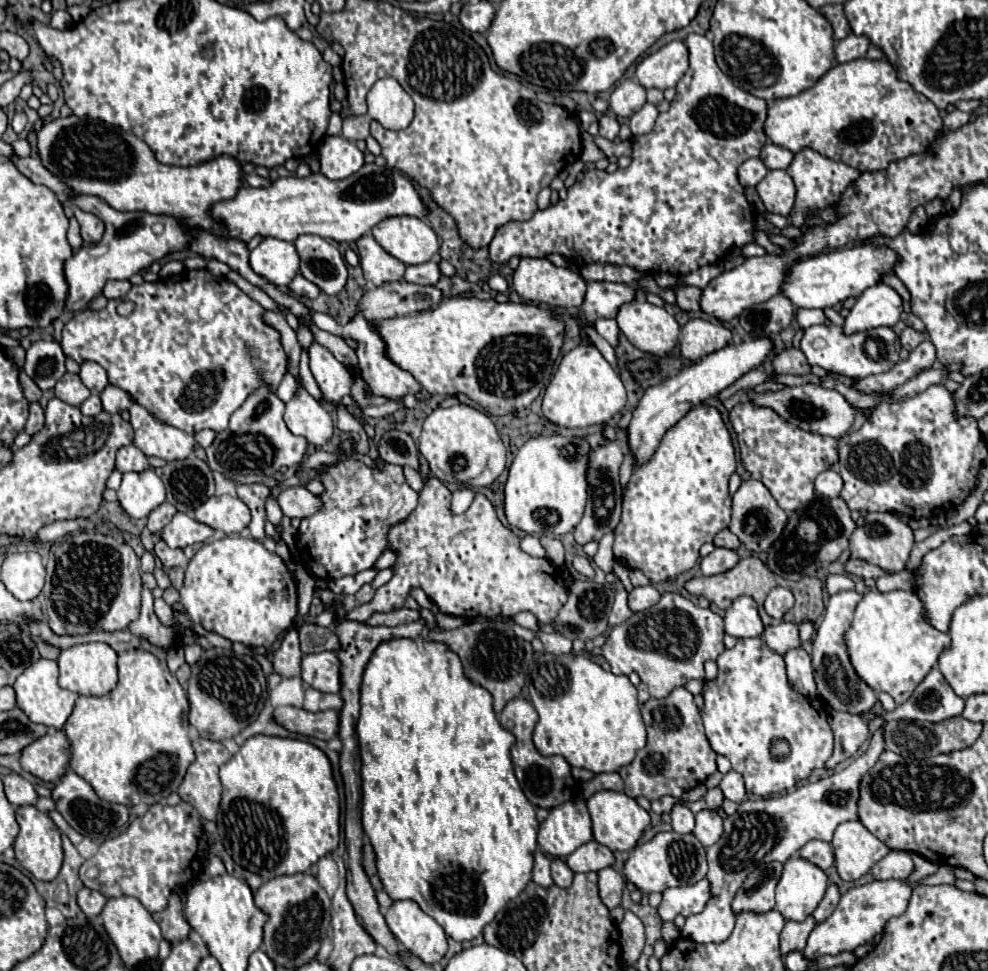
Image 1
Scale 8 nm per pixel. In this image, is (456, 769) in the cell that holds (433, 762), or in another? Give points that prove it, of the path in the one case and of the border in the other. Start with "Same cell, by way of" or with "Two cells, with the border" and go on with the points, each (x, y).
Same cell, by way of (457, 767)

